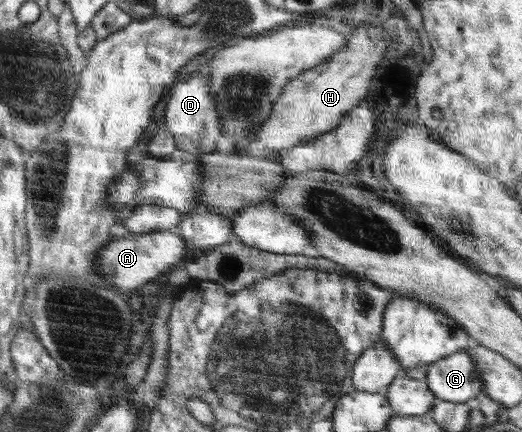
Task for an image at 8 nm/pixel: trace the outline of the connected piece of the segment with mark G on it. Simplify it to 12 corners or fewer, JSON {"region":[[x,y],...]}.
{"region":[[465,348],[429,364],[438,400],[466,403],[482,377]]}

